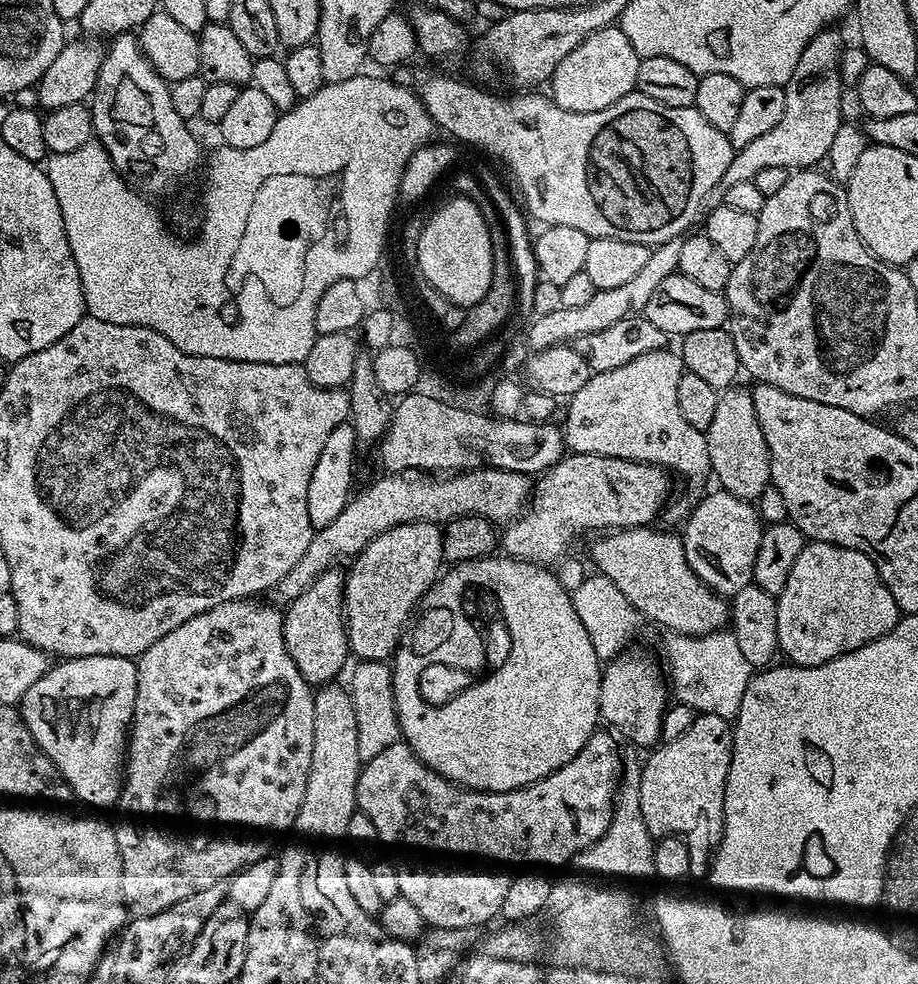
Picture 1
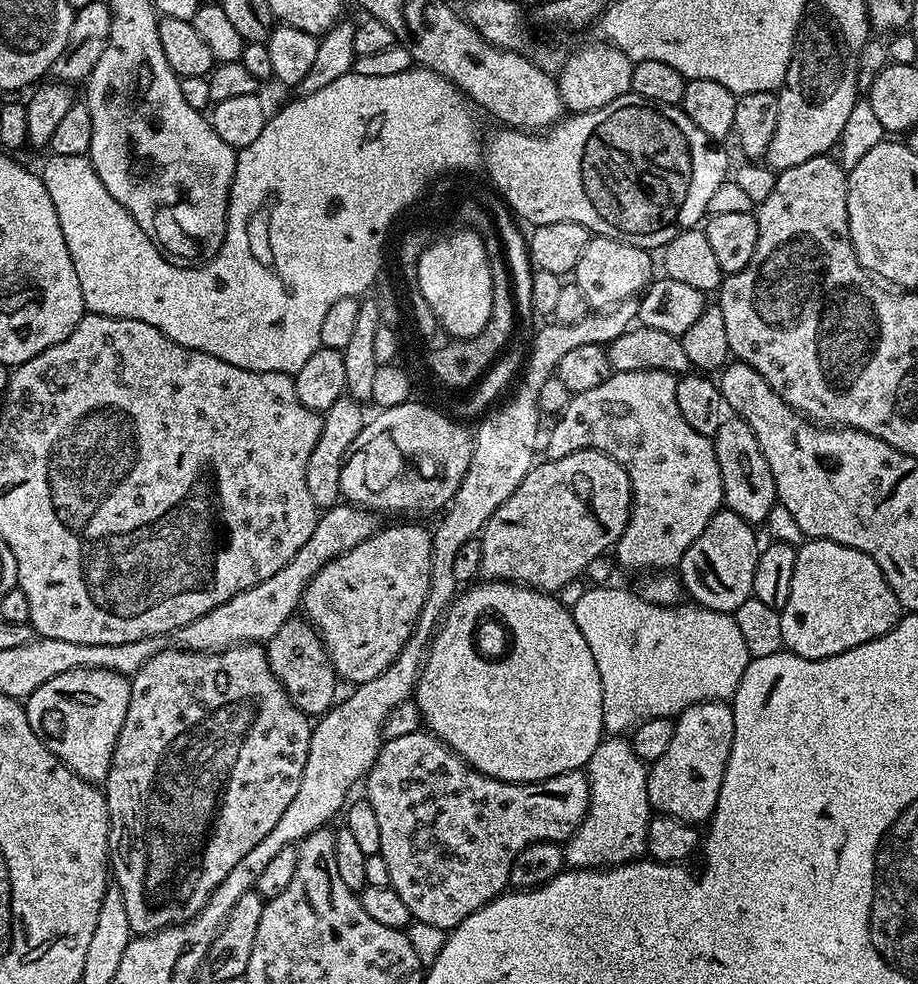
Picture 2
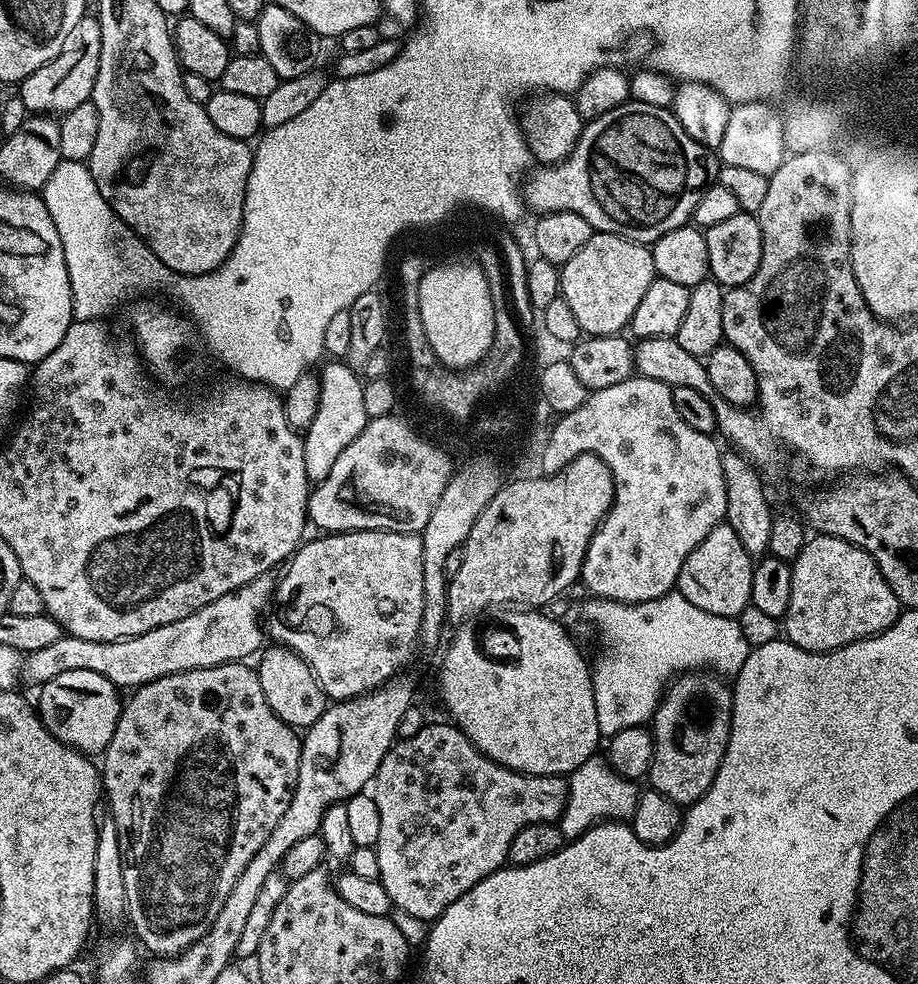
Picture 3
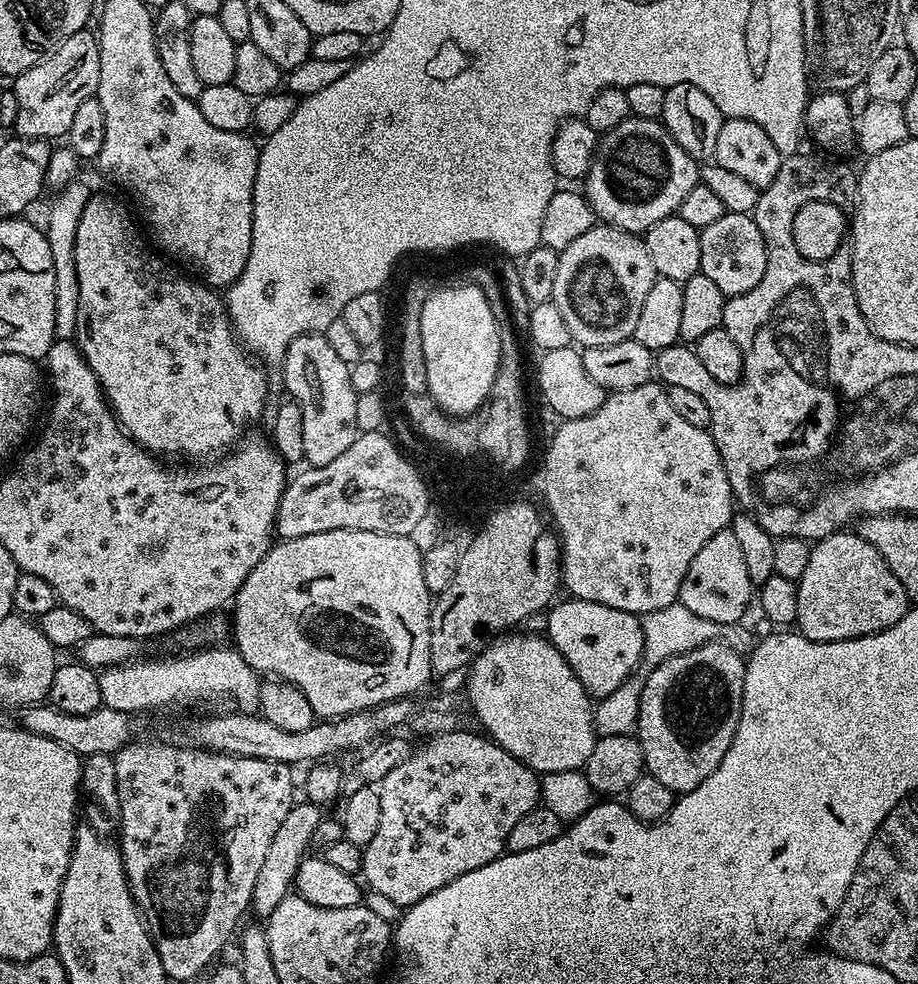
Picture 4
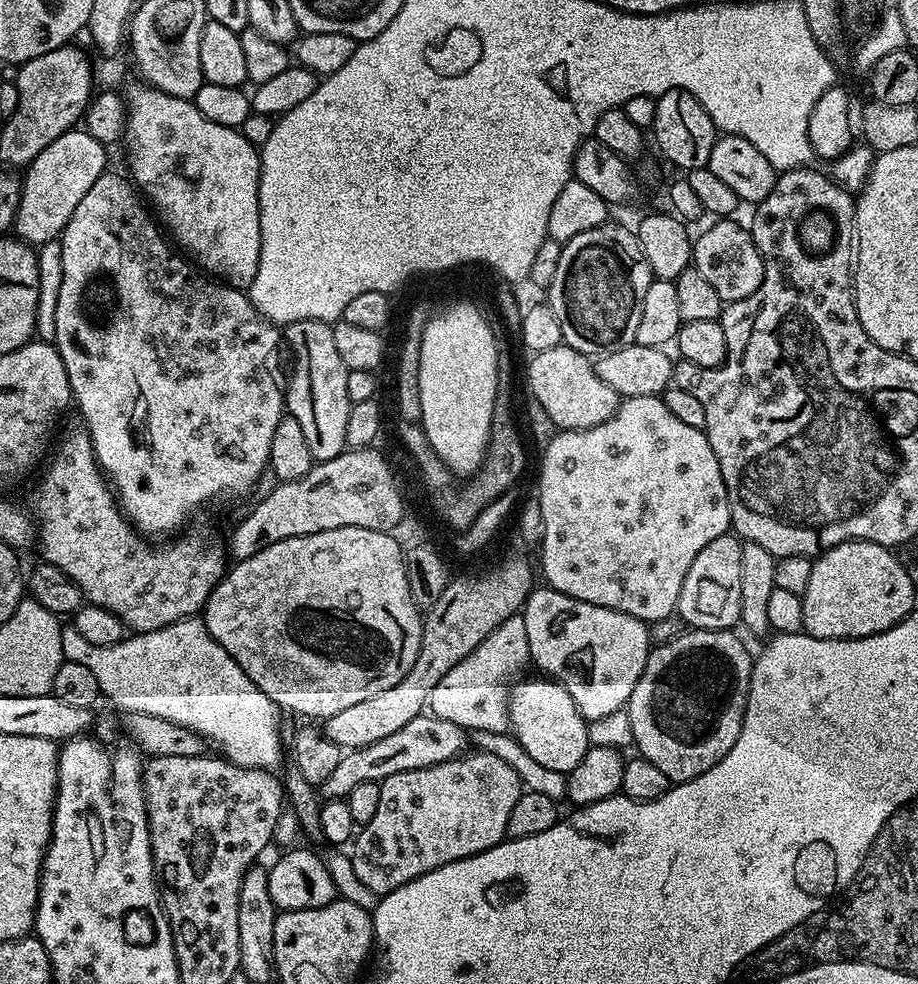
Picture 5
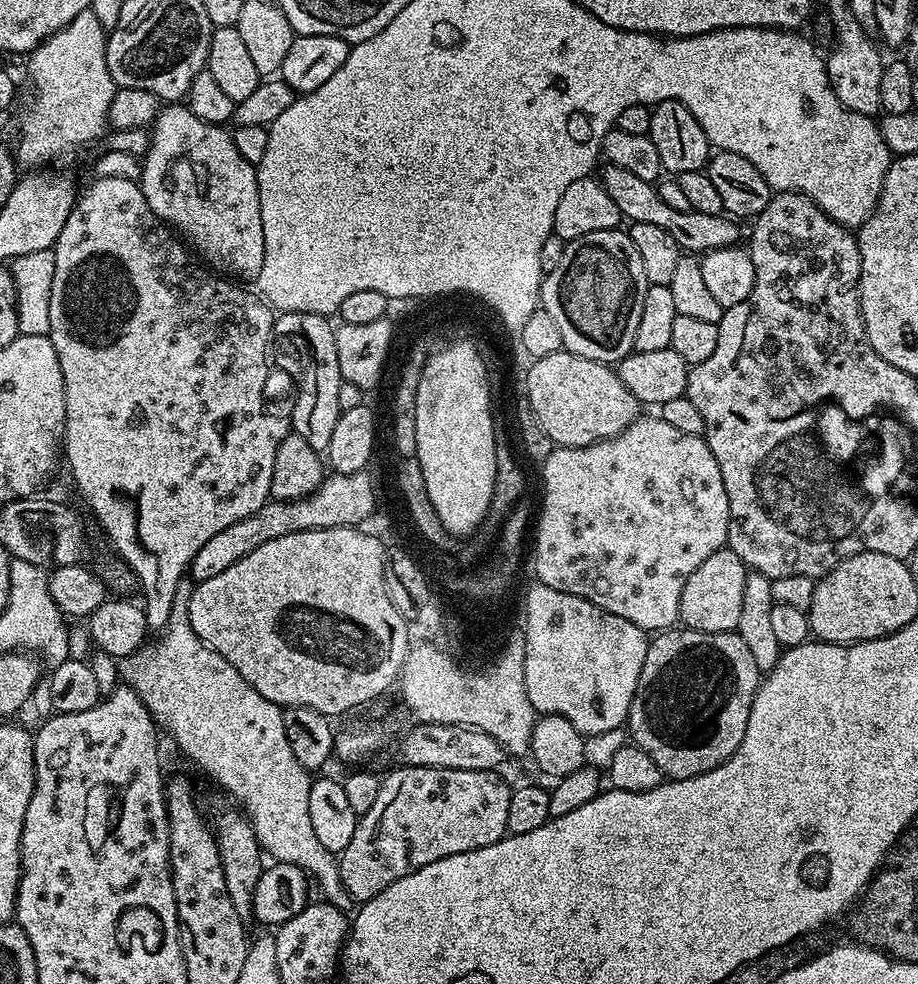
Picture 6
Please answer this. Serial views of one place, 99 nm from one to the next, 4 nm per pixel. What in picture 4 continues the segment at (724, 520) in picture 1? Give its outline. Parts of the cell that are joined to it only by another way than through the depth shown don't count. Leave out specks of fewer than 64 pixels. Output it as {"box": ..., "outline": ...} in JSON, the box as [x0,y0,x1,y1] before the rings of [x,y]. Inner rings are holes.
{"box":[679,530,754,626],"outline":[[[730,530],[714,534],[698,554],[694,554],[694,562],[690,562],[690,570],[686,570],[686,578],[682,578],[679,603],[686,606],[698,618],[706,618],[721,626],[741,623],[745,618],[744,611],[748,603],[754,600],[754,585],[750,574],[746,574],[746,562],[742,559],[742,549],[738,546],[738,538]]]}

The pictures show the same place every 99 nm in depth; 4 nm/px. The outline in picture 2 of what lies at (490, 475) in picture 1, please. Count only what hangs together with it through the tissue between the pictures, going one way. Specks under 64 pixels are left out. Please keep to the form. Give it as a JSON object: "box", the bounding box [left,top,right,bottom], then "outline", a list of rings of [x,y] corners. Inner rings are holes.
{"box":[174,502,378,652],"outline":[[[337,502],[331,508],[319,513],[314,534],[306,538],[302,545],[302,550],[278,570],[278,574],[270,574],[266,582],[258,582],[222,602],[222,606],[214,606],[202,618],[194,618],[186,626],[182,626],[174,633],[174,640],[179,647],[190,652],[225,652],[234,644],[254,644],[257,642],[267,642],[278,634],[278,629],[285,622],[293,619],[297,615],[298,607],[304,598],[306,586],[326,566],[328,560],[338,558],[366,542],[378,530],[377,513],[369,512],[367,508],[357,508],[354,504],[347,502]]]}

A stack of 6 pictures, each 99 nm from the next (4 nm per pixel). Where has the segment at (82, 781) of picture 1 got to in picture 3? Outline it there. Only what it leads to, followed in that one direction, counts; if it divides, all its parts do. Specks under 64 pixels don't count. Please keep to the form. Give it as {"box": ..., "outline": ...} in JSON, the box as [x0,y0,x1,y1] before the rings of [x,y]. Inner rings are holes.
{"box":[38,670,122,754],"outline":[[[66,670],[66,674],[50,678],[39,692],[38,715],[54,739],[85,754],[103,753],[118,726],[122,707],[116,685],[102,678],[102,674],[94,674],[94,670]]]}

